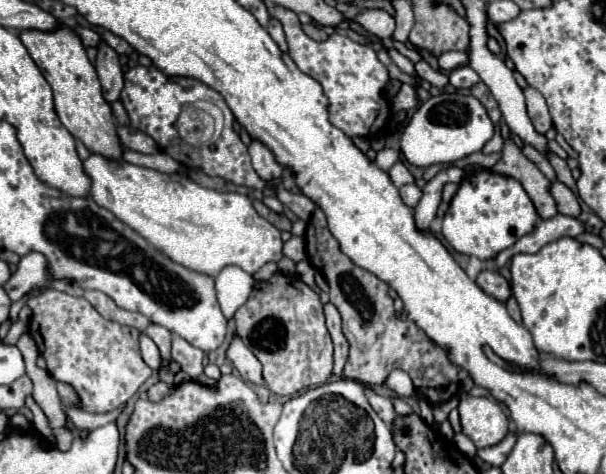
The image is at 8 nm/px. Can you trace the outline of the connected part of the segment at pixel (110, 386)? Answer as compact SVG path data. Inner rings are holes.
M45 290L39 296L31 296L27 306L33 310L29 320L29 334L33 336L39 354L47 362L47 372L59 380L71 384L87 412L111 412L125 404L141 384L153 374L153 370L143 362L139 352L139 332L129 326L121 326L117 322L105 320L85 298L73 298L69 294L61 294L59 290Z

